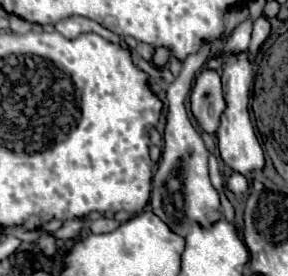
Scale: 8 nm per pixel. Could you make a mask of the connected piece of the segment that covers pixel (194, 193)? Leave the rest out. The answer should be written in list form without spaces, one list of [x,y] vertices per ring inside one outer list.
[[[203,43],[203,47],[197,53],[185,59],[181,75],[167,87],[167,125],[163,133],[163,153],[161,153],[159,167],[153,175],[153,189],[151,189],[153,213],[159,215],[159,219],[163,219],[163,223],[167,223],[171,231],[175,231],[181,237],[189,233],[189,227],[193,221],[211,223],[221,217],[219,195],[213,189],[207,173],[209,151],[201,135],[191,125],[185,109],[185,99],[189,95],[191,81],[203,69],[205,61],[209,59],[209,53],[211,53],[211,45]]]

